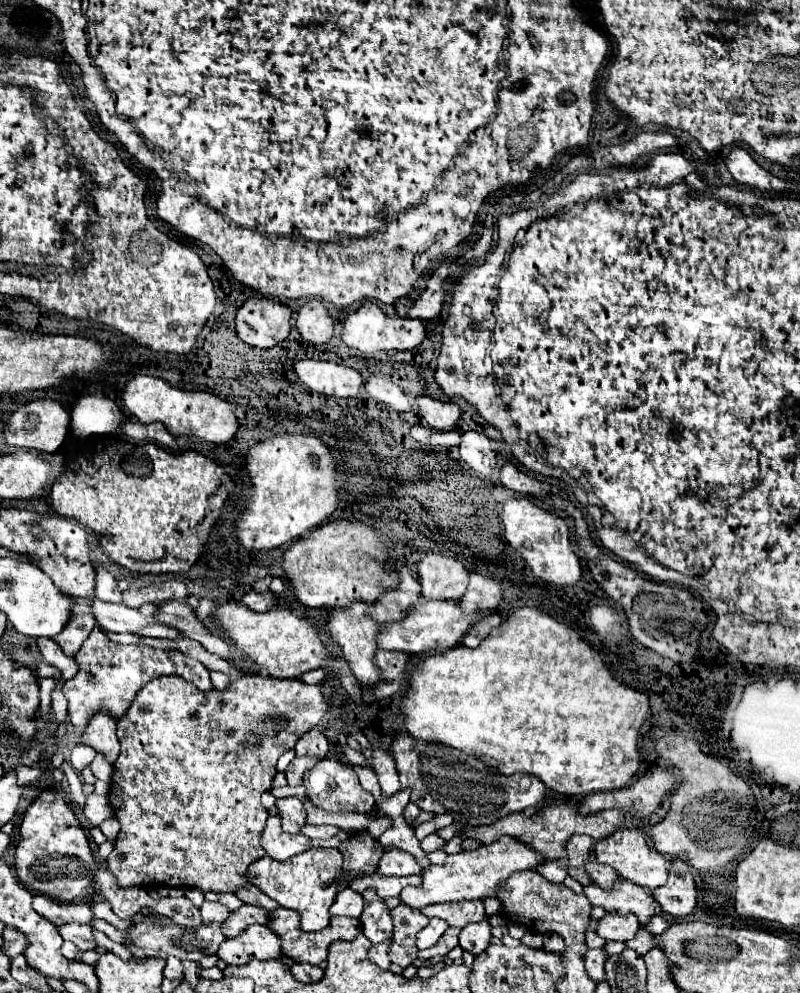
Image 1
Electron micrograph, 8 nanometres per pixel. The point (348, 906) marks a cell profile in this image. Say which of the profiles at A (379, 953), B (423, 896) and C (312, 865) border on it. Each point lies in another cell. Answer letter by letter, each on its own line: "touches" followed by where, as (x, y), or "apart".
A: apart
B: apart
C: touches (333, 903)

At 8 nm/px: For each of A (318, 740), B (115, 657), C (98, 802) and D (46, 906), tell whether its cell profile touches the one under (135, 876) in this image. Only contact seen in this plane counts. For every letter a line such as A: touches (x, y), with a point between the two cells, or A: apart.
A: touches (302, 735)
B: touches (131, 703)
C: touches (110, 805)
D: apart

